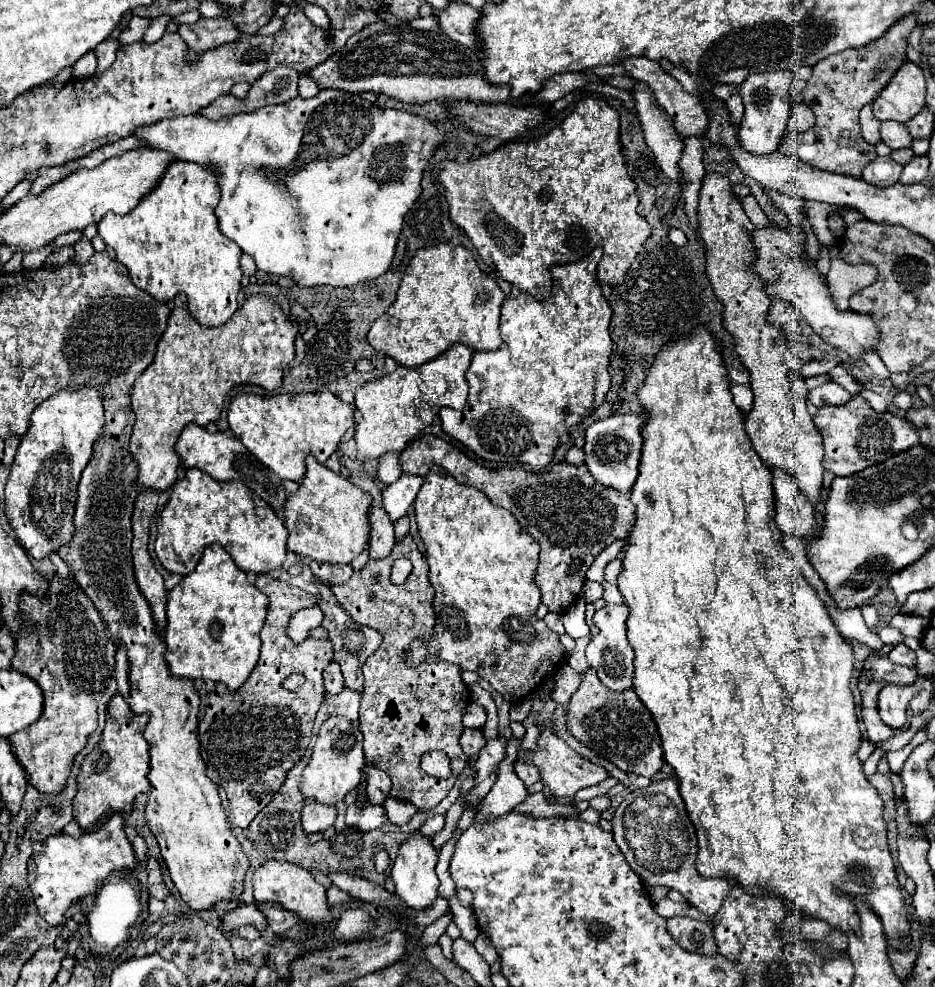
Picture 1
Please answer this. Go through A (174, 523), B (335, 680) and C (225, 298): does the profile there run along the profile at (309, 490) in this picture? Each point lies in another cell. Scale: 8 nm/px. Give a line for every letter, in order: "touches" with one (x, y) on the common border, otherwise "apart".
A: touches (288, 534)
B: apart
C: apart

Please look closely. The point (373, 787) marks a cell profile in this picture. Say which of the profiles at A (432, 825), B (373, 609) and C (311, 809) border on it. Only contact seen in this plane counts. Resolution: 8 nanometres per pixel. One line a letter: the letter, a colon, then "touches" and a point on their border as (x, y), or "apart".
A: apart
B: touches (386, 773)
C: apart

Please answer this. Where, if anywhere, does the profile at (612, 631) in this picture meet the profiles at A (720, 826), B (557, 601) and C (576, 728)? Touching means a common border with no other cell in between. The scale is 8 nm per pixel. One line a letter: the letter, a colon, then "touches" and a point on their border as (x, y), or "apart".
A: touches (629, 644)
B: apart
C: touches (604, 684)

